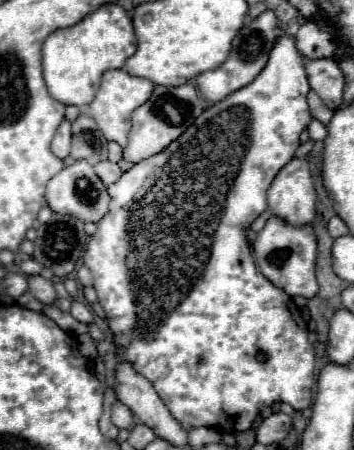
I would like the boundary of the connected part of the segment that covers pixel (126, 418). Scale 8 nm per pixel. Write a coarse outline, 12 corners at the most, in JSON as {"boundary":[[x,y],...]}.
{"boundary":[[121,402],[113,404],[111,420],[117,428],[129,428],[133,414]]}

